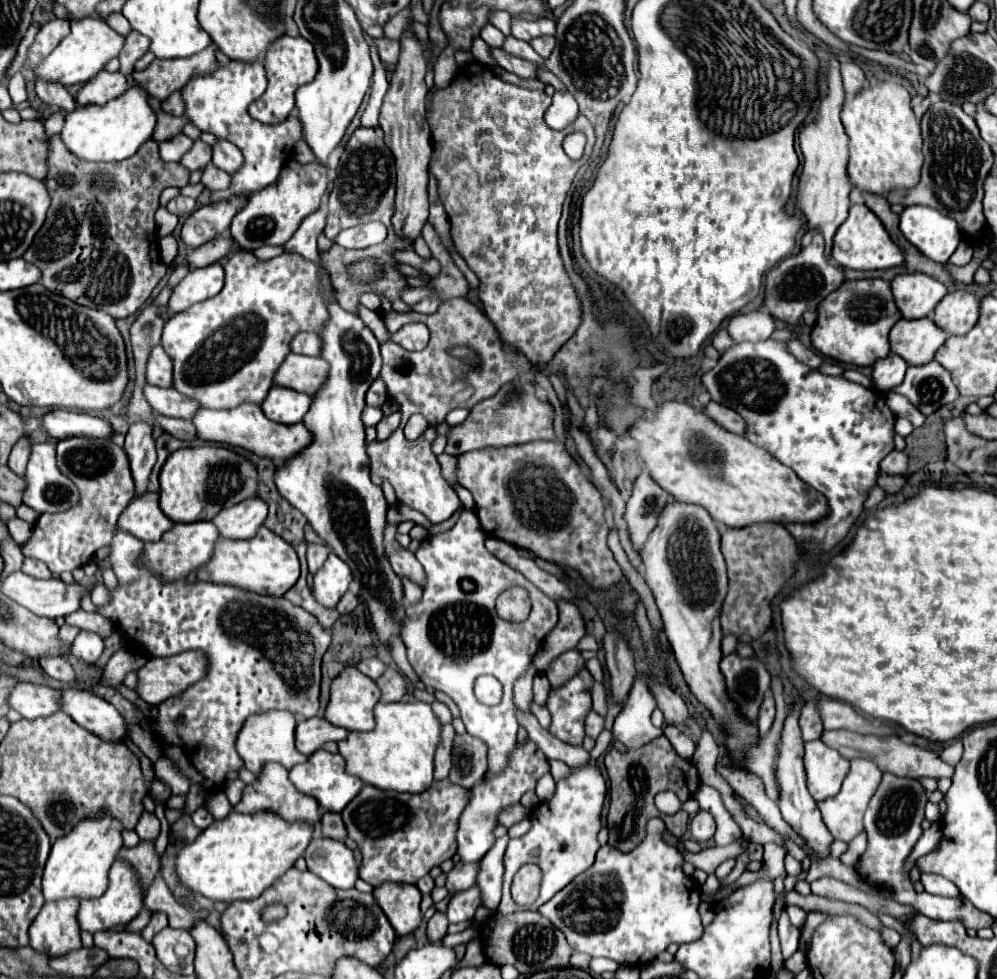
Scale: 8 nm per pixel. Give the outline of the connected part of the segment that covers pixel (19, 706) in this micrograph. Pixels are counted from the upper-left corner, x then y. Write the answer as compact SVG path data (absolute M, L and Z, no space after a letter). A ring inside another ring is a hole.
M19 683L9 693L7 703L11 709L21 713L23 719L37 719L59 711L57 699L59 699L57 689L35 683Z

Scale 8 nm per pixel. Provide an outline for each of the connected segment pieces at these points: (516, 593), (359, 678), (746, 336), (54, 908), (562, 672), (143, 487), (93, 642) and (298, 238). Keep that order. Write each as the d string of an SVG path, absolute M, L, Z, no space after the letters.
M513 587L497 599L497 613L503 619L523 621L529 615L529 611L531 611L531 601L523 587Z
M347 667L331 683L331 701L325 709L325 719L347 731L371 731L375 727L373 707L379 703L379 699L381 699L381 691L377 683L367 675L363 675L361 671L357 671L355 667Z
M765 311L739 313L731 317L727 331L735 343L741 341L765 341L775 331L775 319Z
M77 899L45 903L29 927L29 947L43 949L49 957L61 957L81 947L77 925Z
M571 649L553 661L551 669L547 671L547 679L553 689L559 689L569 679L573 679L581 669L585 669L585 659L581 657L581 653L577 649Z
M135 423L129 427L129 433L125 437L125 451L129 455L131 473L135 481L135 497L141 497L141 493L147 493L149 475L157 461L155 441L147 423Z
M81 631L71 645L71 653L87 663L95 663L103 653L103 639L97 633Z
M321 207L315 213L307 215L301 221L299 229L293 233L293 237L283 245L285 253L297 253L303 259L309 259L315 265L319 265L319 277L325 275L325 269L321 267L321 257L317 251L317 237L323 233L325 223L327 223L327 209Z

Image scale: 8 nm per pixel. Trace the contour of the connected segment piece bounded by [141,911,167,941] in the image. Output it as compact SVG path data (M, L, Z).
M157 911L157 913L153 913L149 925L141 931L141 937L143 937L145 941L151 941L151 939L153 939L161 929L165 929L165 927L167 927L167 915L161 913L161 911Z

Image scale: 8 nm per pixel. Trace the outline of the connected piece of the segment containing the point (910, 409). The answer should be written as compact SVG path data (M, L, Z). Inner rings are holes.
M893 391L887 393L887 405L895 413L895 417L909 419L913 423L913 427L921 427L923 421L925 421L925 417L921 415L921 411L917 411L917 407L913 407L905 397L901 397L901 395L893 393Z

